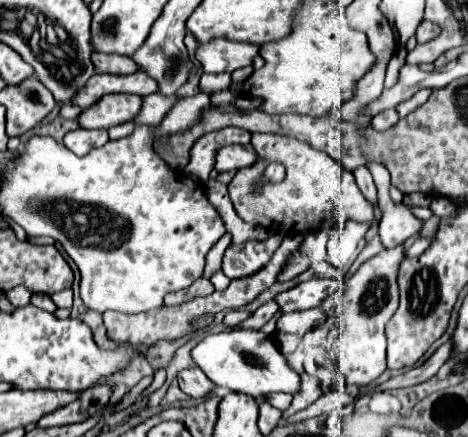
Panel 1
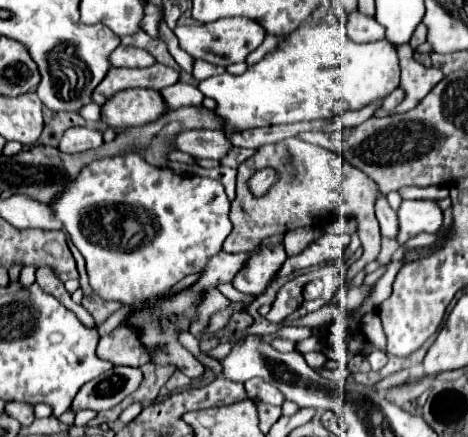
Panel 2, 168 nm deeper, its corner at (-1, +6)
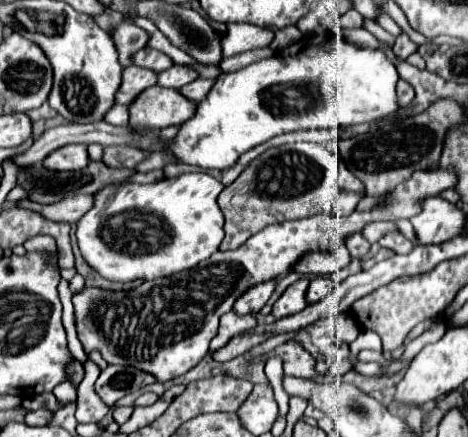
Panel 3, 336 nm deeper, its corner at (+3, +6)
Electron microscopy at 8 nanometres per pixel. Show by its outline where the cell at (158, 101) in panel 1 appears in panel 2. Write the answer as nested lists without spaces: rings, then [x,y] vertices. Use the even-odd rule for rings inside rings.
[[[176,82],[176,84],[160,90],[160,94],[164,96],[168,108],[172,108],[172,110],[182,108],[182,106],[200,106],[200,102],[202,102],[200,90],[186,82]]]

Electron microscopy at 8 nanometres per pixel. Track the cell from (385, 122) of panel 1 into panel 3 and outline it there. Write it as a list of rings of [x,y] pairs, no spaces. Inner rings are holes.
[[[398,80],[398,104],[408,106],[412,102],[412,98],[414,98],[414,88],[408,82]]]

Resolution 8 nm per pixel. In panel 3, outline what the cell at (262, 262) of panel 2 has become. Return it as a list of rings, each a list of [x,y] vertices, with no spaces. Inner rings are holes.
[[[268,280],[268,282],[258,282],[258,284],[250,286],[250,288],[236,300],[234,310],[236,310],[238,314],[258,312],[258,310],[266,304],[266,300],[270,298],[270,294],[274,292],[276,282],[278,282],[278,280],[274,280],[274,282]]]

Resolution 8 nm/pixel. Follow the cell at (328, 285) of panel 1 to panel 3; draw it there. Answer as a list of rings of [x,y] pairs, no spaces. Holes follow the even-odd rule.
[[[316,278],[316,280],[312,280],[310,286],[308,286],[308,292],[306,292],[306,300],[308,302],[322,300],[332,290],[332,286],[334,286],[334,282],[330,278]]]

